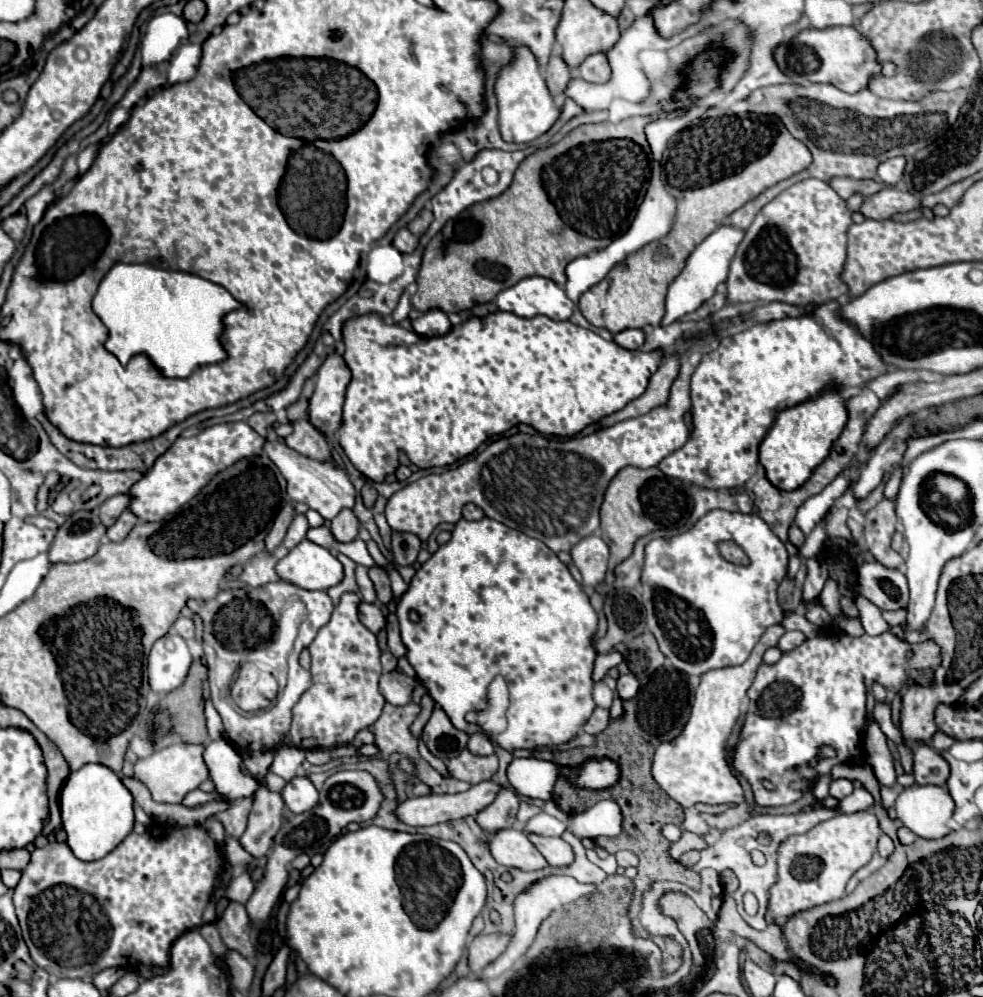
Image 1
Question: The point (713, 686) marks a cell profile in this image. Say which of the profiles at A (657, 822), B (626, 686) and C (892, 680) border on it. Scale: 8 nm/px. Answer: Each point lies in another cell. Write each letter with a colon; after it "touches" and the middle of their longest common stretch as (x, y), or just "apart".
A: touches (652, 764)
B: apart
C: touches (753, 680)

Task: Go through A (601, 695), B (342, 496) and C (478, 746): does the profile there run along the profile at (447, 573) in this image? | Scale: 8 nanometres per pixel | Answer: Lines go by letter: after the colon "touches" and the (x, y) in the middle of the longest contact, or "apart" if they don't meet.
A: touches (593, 697)
B: apart
C: touches (490, 740)

